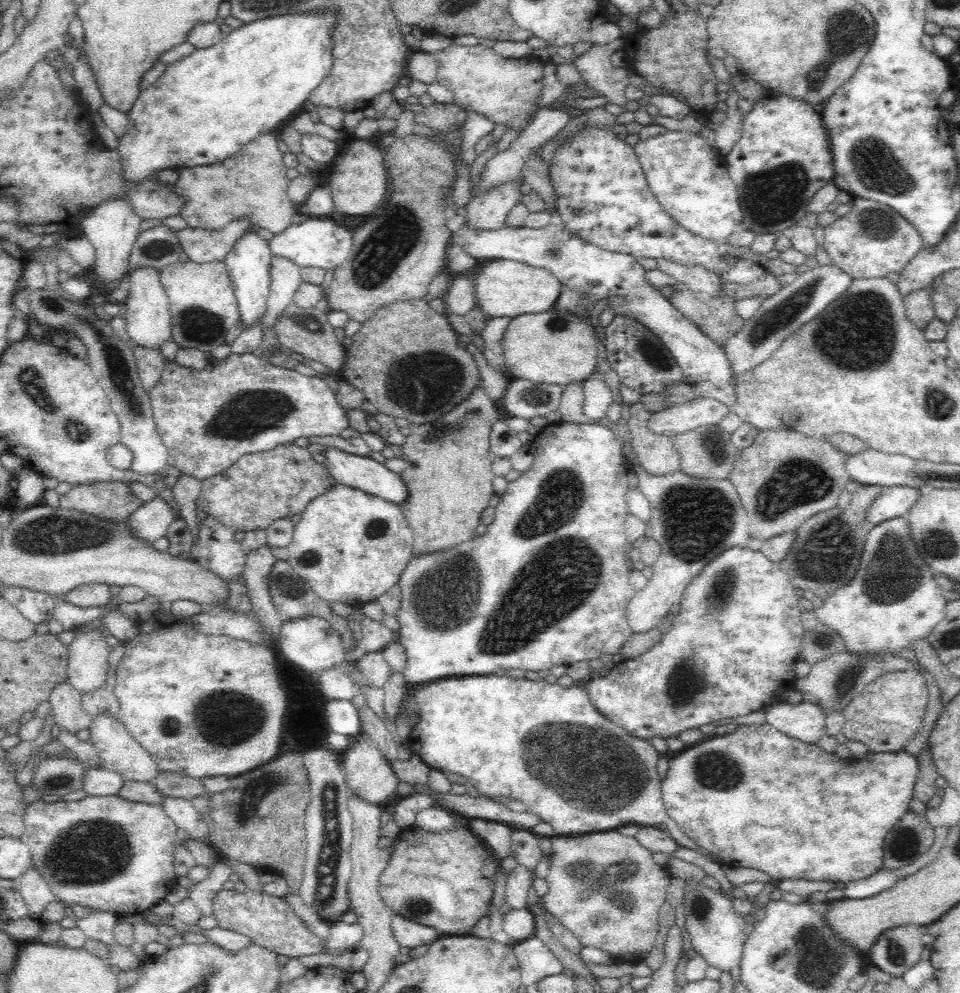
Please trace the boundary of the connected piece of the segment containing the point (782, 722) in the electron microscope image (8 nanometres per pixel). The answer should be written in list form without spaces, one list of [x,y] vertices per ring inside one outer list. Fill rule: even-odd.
[[[777,700],[764,710],[770,726],[802,742],[817,744],[827,735],[824,710],[812,700],[798,704]]]

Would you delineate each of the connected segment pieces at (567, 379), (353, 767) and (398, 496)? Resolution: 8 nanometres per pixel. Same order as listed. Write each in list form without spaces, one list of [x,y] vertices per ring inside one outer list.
[[[568,311],[526,313],[511,318],[501,342],[508,370],[513,378],[535,383],[566,384],[583,382],[600,360],[598,339],[580,316]]]
[[[363,730],[356,736],[354,748],[350,748],[344,753],[342,768],[351,794],[366,802],[384,806],[391,803],[391,799],[398,795],[396,786],[400,781],[399,778],[392,771],[390,762],[371,741],[369,734],[366,734]]]
[[[326,446],[322,453],[326,457],[322,464],[326,465],[330,475],[336,482],[372,496],[380,497],[394,505],[398,505],[400,508],[405,506],[409,498],[407,485],[398,473],[390,471],[384,463],[377,462],[370,456],[359,456],[342,451],[337,447]]]

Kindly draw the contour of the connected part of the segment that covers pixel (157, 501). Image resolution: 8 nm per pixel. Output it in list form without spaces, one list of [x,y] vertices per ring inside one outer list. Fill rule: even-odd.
[[[156,496],[150,503],[144,503],[132,515],[127,524],[129,532],[146,543],[154,543],[168,532],[175,520],[175,513],[162,498]]]

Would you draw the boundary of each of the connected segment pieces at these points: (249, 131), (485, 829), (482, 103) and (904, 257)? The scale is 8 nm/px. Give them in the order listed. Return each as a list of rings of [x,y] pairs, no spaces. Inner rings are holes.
[[[283,15],[245,23],[210,46],[167,66],[164,74],[140,93],[127,112],[128,124],[117,149],[126,183],[144,181],[154,171],[206,166],[226,160],[258,136],[273,132],[292,114],[300,112],[309,94],[332,72],[332,32],[338,15]]]
[[[474,818],[470,820],[469,828],[499,861],[511,854],[510,840],[513,827],[506,823]]]
[[[451,44],[446,50],[433,52],[438,63],[437,83],[454,95],[454,104],[465,110],[483,114],[495,124],[516,128],[518,133],[528,128],[539,110],[536,107],[542,94],[544,63],[532,56],[503,58],[496,51],[476,46]]]
[[[852,199],[852,210],[824,227],[823,247],[828,253],[832,265],[840,267],[846,275],[853,279],[885,278],[890,272],[898,272],[915,257],[923,247],[923,238],[913,224],[898,214],[893,208],[876,200]]]

